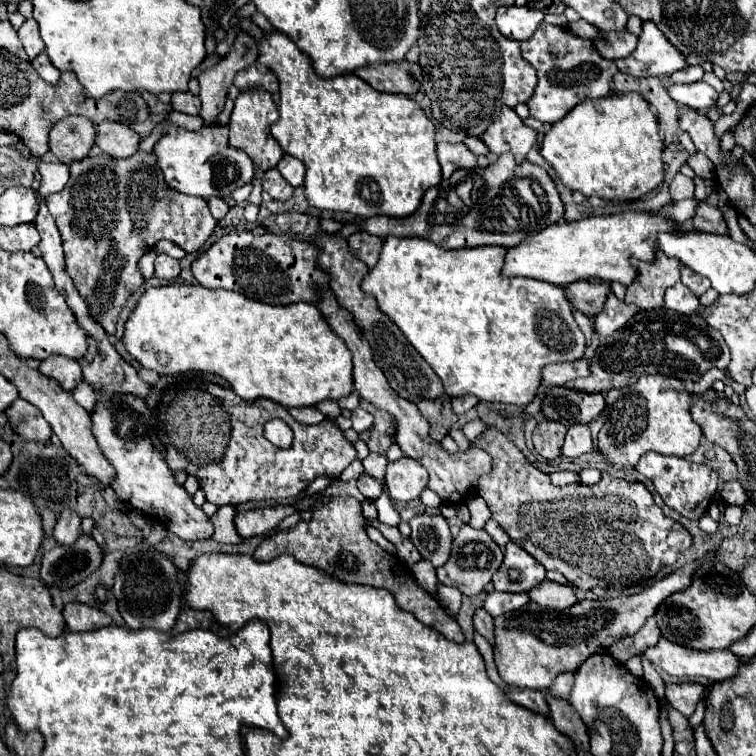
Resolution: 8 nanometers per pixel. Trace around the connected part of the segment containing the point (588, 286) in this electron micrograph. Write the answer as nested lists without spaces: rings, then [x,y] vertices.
[[[578,281],[572,285],[566,285],[566,295],[570,303],[580,309],[582,313],[594,317],[604,307],[604,301],[612,293],[610,283],[590,283],[590,281]]]

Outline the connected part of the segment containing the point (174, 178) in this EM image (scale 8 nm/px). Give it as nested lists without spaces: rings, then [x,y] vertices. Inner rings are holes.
[[[212,125],[202,127],[198,131],[186,131],[182,127],[166,127],[166,135],[156,143],[154,153],[158,157],[158,165],[164,173],[168,187],[196,197],[230,197],[230,193],[254,177],[254,163],[242,151],[228,145],[228,127]]]

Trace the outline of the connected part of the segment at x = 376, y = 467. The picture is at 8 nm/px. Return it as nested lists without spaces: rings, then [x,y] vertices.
[[[370,453],[362,463],[364,463],[366,473],[370,473],[378,481],[384,481],[384,473],[386,473],[386,465],[388,465],[388,459],[384,455]]]

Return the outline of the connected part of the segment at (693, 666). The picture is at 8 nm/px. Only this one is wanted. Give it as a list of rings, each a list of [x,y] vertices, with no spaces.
[[[664,637],[656,647],[646,649],[644,655],[672,677],[704,677],[710,683],[730,679],[742,667],[742,659],[730,649],[696,651],[670,643]]]

